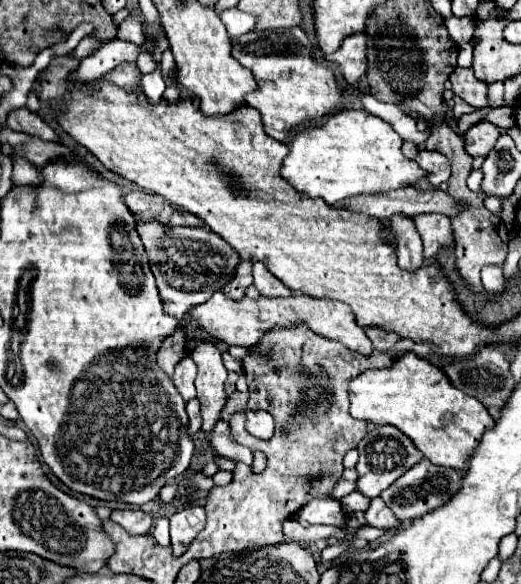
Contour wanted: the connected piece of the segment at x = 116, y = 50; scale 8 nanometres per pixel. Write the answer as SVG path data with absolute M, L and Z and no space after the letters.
M110 41L106 45L102 45L94 55L82 59L78 71L74 71L74 79L78 81L90 81L90 79L98 79L104 73L110 73L116 65L120 65L122 61L136 61L138 57L138 45L130 43L130 41Z

